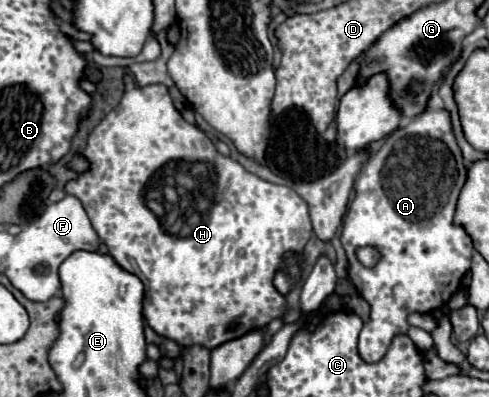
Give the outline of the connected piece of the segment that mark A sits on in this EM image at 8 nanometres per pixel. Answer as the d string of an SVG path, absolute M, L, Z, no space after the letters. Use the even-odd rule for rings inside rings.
M427 109L423 115L411 119L405 127L399 127L397 131L393 131L385 143L381 145L381 149L363 165L357 181L355 181L355 199L351 201L347 213L345 213L345 221L343 221L343 233L341 233L341 243L343 243L343 249L347 253L347 259L349 259L349 279L353 281L353 285L357 287L357 291L361 293L361 297L371 305L371 321L367 321L363 325L363 331L359 335L359 355L363 361L367 363L377 363L385 353L387 353L387 347L391 343L391 339L399 333L407 333L409 329L409 323L407 323L407 315L417 311L417 313L431 313L435 309L439 309L441 305L445 305L461 287L461 279L463 275L469 271L469 265L471 265L471 255L473 255L473 241L471 237L467 235L467 231L461 227L461 225L455 225L453 223L453 215L455 215L455 205L457 205L457 197L459 197L459 191L461 187L465 185L467 181L467 167L463 163L463 155L461 155L461 149L453 137L453 129L451 129L451 117L449 117L449 111L447 109ZM359 247L375 247L379 251L379 263L375 263L373 267L363 267L355 255L355 251Z

